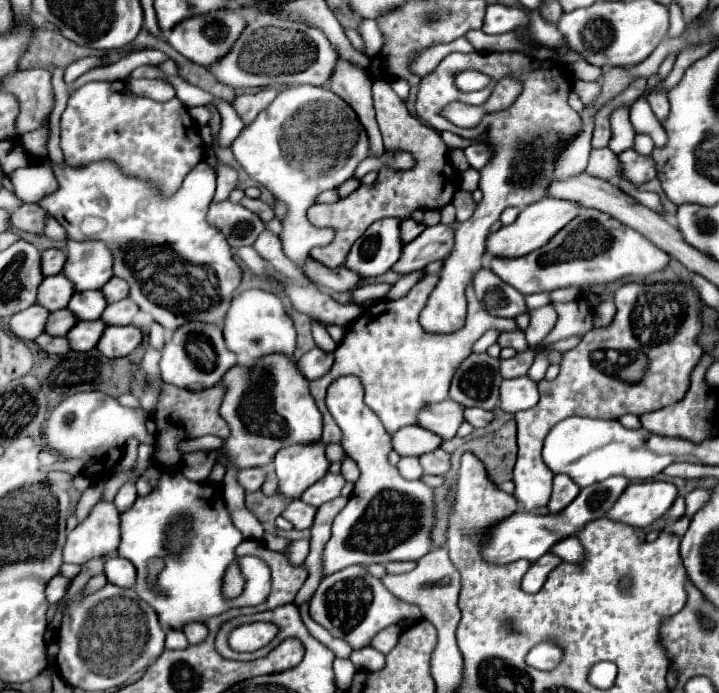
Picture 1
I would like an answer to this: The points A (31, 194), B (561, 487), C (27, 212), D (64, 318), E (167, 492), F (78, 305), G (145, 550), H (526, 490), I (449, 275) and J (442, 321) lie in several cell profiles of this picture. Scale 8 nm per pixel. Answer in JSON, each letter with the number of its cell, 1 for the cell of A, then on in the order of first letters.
{"A":1,"B":2,"C":3,"D":4,"E":5,"F":6,"G":5,"H":7,"I":8,"J":8}

